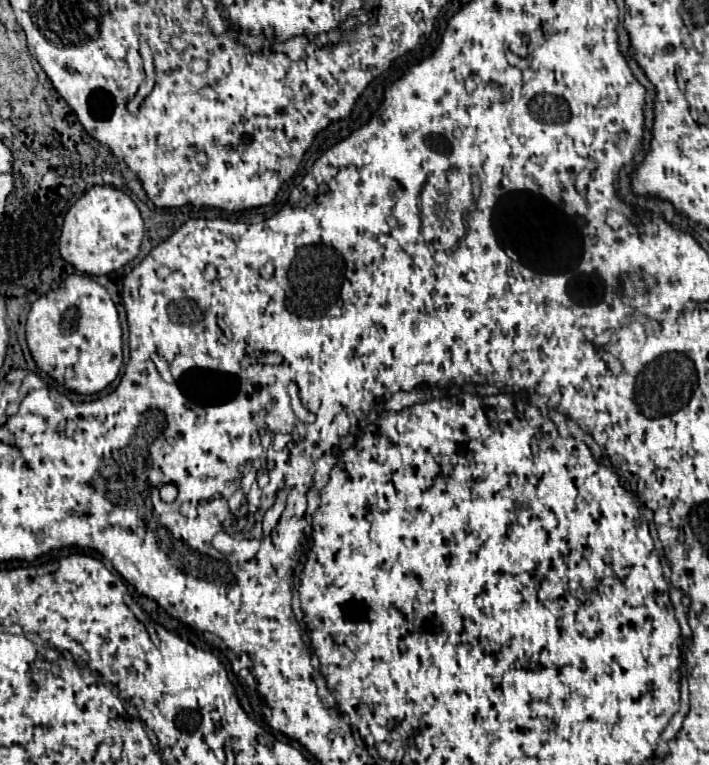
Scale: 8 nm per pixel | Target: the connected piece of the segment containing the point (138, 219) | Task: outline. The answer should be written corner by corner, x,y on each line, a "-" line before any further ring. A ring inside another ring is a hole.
92,186
66,212
60,236
60,256
84,274
102,276
134,260
138,256
142,236
144,222
130,196
112,186

